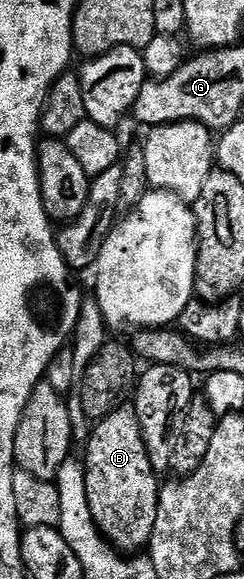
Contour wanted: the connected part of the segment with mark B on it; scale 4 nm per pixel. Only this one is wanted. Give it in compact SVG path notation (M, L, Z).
M120 405L105 418L98 420L90 428L85 448L85 493L89 509L93 513L93 521L98 525L103 538L120 553L135 553L138 552L135 551L138 547L146 548L151 541L153 525L157 525L161 479L149 461L149 453L145 449L141 425L139 418L135 416L134 406Z

